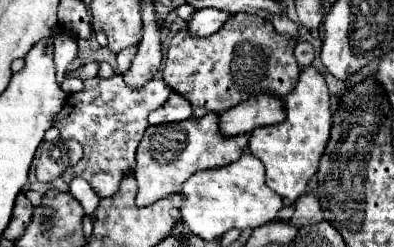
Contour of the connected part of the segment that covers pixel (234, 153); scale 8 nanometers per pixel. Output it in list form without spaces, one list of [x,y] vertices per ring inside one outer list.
[[[208,114],[206,118],[188,118],[186,122],[174,122],[170,126],[148,126],[144,138],[136,150],[134,178],[138,182],[136,202],[138,206],[154,204],[160,198],[178,194],[182,184],[200,170],[222,168],[232,164],[242,156],[248,146],[250,134],[224,138],[218,130],[218,114]]]

